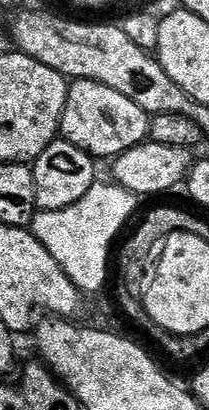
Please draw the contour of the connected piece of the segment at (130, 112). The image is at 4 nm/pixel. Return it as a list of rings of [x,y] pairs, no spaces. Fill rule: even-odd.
[[[73,80],[68,86],[66,107],[62,111],[59,136],[74,143],[82,151],[89,153],[93,159],[108,157],[114,159],[135,145],[143,145],[149,140],[148,122],[150,114],[142,111],[138,103],[126,99],[114,87],[106,87],[97,81]]]

